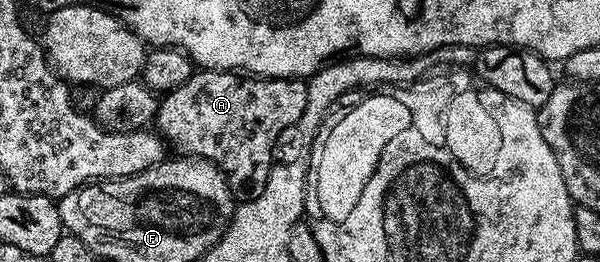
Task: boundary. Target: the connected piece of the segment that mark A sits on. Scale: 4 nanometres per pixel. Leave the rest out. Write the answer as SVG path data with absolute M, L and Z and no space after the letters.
M195 70L184 84L177 86L177 90L166 93L160 99L154 123L159 124L158 135L170 147L172 144L180 157L210 160L220 172L226 174L232 193L250 198L267 185L267 175L273 167L271 155L275 152L275 143L290 124L291 127L298 125L306 101L306 79L268 80L238 72Z

